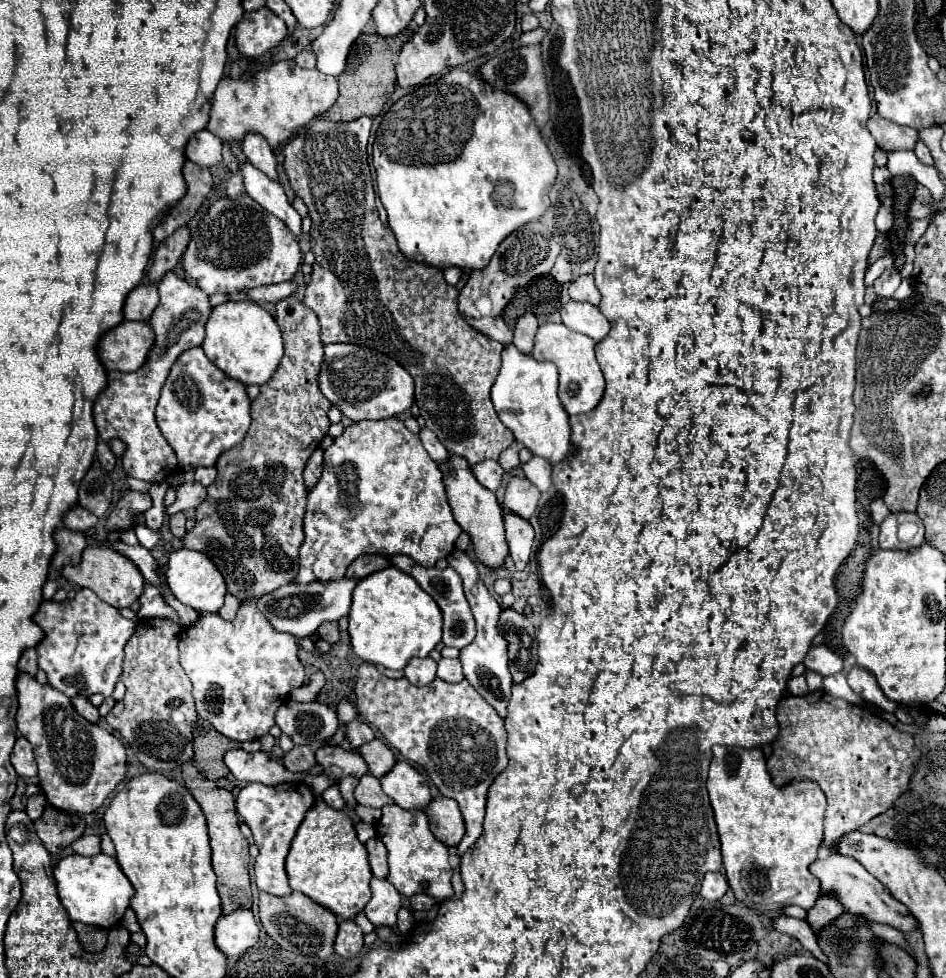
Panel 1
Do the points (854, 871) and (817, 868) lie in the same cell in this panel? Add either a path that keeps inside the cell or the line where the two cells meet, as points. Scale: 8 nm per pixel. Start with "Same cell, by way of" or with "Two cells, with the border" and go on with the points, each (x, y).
Same cell, by way of (853, 870)

